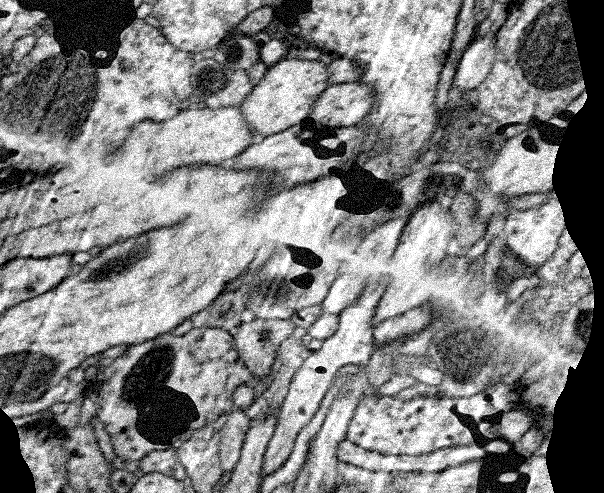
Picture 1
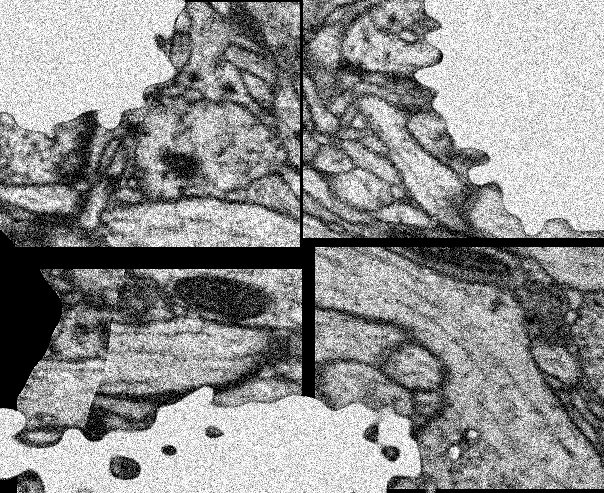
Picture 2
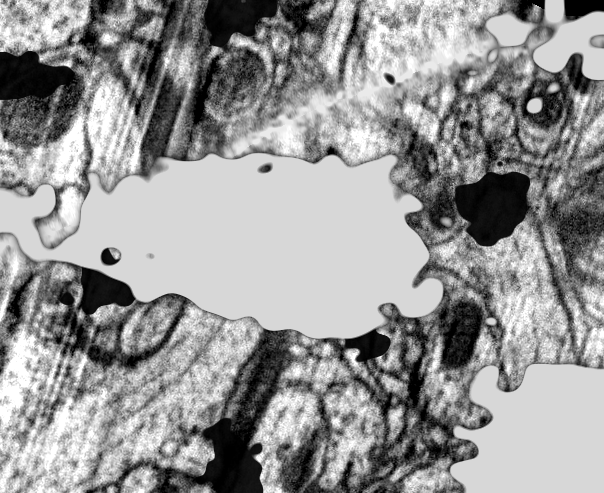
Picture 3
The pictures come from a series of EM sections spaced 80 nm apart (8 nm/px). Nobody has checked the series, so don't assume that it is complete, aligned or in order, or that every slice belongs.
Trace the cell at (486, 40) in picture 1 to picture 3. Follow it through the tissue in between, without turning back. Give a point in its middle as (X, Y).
(139, 484)

